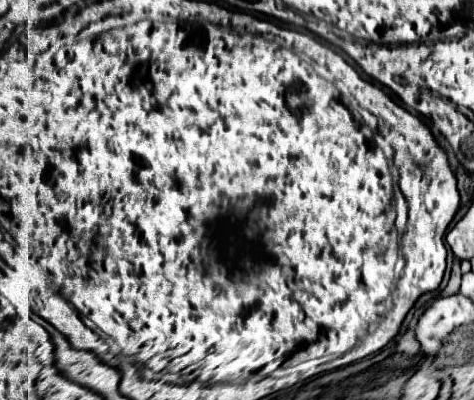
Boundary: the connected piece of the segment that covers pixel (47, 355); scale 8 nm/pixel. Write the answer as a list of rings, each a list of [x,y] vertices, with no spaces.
[[[49,340],[49,346],[39,346],[39,348],[45,348],[45,350],[37,350],[35,352],[35,358],[37,358],[37,362],[45,368],[45,364],[49,366],[49,364],[53,364],[53,344],[51,344],[51,340]]]

